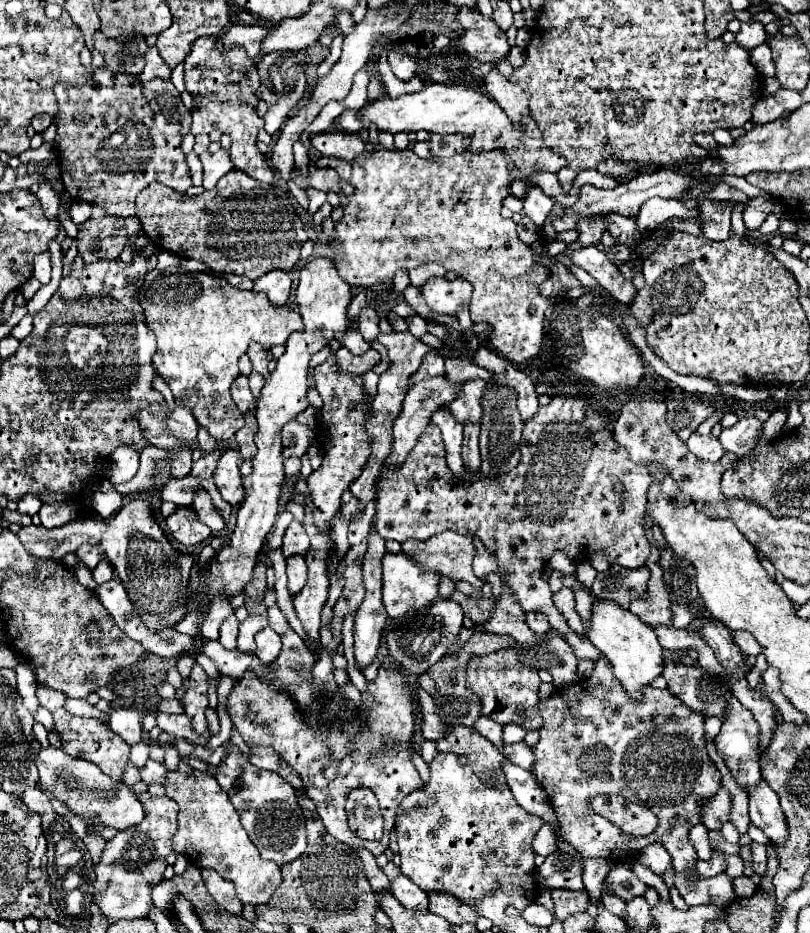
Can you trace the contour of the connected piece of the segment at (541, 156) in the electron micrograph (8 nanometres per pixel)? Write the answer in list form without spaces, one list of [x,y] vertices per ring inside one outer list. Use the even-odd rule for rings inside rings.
[[[430,83],[426,89],[412,93],[412,95],[402,95],[402,97],[380,97],[366,107],[362,107],[362,119],[358,119],[356,111],[346,109],[338,119],[336,125],[342,127],[346,133],[358,133],[360,127],[368,127],[374,123],[380,131],[390,131],[394,133],[416,133],[416,131],[428,131],[428,133],[460,133],[464,137],[470,137],[470,147],[468,151],[492,151],[492,149],[502,149],[510,155],[514,167],[522,173],[522,181],[530,181],[534,173],[540,171],[550,171],[558,173],[562,167],[568,165],[564,157],[554,155],[548,147],[542,143],[542,133],[538,125],[534,123],[532,115],[524,115],[522,131],[512,125],[508,115],[504,115],[502,107],[496,105],[488,95],[470,89],[466,85],[438,85]]]

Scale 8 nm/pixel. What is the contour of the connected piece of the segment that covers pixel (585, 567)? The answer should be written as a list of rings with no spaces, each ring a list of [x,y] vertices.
[[[578,561],[576,565],[577,579],[587,588],[591,588],[598,572],[587,561]]]

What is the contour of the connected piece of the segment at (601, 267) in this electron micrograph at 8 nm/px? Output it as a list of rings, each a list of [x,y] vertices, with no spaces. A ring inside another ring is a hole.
[[[584,247],[578,251],[566,251],[564,253],[574,265],[586,269],[618,303],[632,303],[636,297],[636,287],[632,281],[626,281],[622,271],[612,263],[612,259],[606,257],[606,253],[598,247]]]

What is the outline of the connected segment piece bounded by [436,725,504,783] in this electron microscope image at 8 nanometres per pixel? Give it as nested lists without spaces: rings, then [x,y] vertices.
[[[452,727],[452,731],[436,745],[442,753],[468,755],[468,765],[484,779],[484,783],[492,783],[492,771],[504,765],[504,755],[470,727]]]

